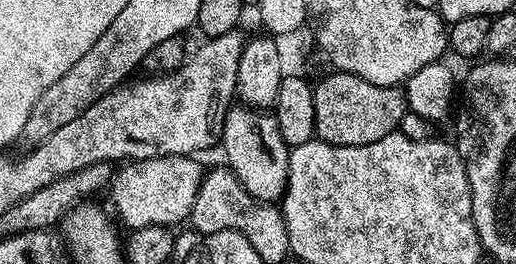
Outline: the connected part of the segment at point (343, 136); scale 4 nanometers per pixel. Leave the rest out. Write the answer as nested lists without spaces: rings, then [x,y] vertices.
[[[332,71],[332,76],[324,78],[315,89],[315,134],[326,144],[340,144],[341,146],[365,146],[369,142],[377,142],[396,131],[401,118],[409,111],[404,89],[396,86],[373,86],[373,82],[365,82],[365,78],[357,78],[348,72]]]

